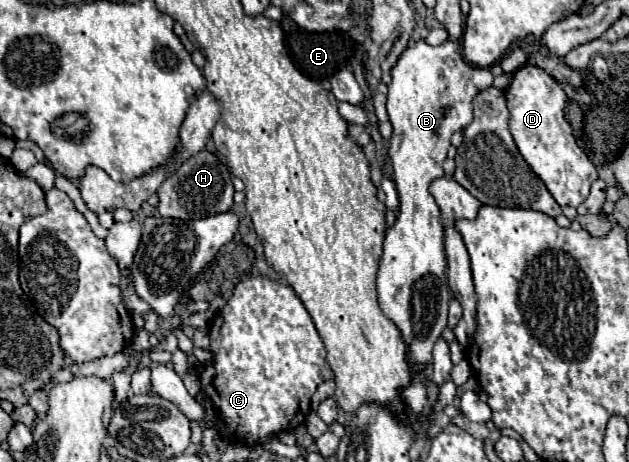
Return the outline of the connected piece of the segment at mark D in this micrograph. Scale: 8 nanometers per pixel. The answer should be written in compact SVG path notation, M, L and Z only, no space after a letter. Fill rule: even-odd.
M526 64L514 72L510 86L504 90L504 96L510 110L510 132L528 166L542 178L560 206L580 206L598 174L590 158L580 156L572 128L564 118L568 96L562 86L542 68Z

